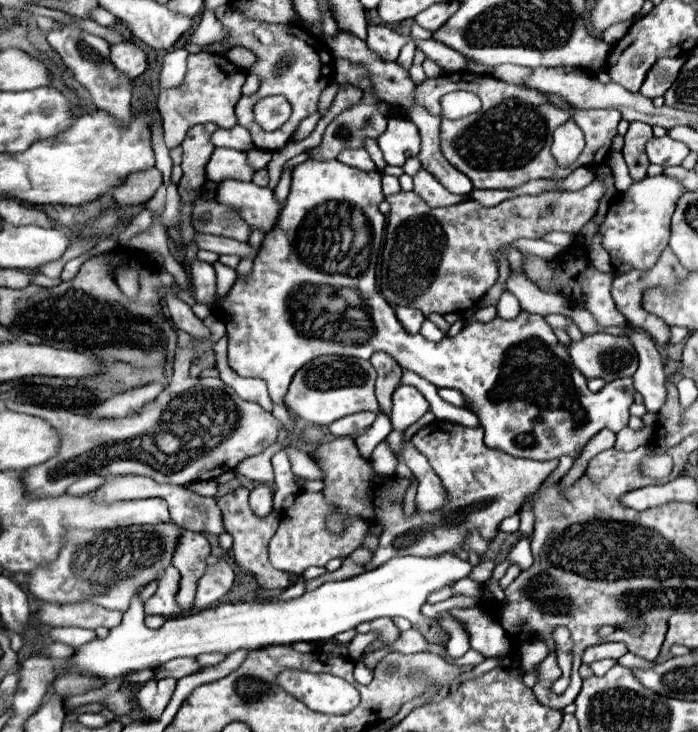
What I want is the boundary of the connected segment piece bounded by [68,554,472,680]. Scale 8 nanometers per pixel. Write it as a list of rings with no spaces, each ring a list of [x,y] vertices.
[[[444,554],[436,558],[392,558],[376,570],[362,572],[340,582],[326,582],[320,588],[288,602],[218,604],[196,614],[168,618],[158,630],[150,630],[144,624],[144,605],[140,600],[139,590],[132,599],[130,608],[123,614],[122,624],[112,628],[104,640],[96,638],[76,648],[76,654],[68,660],[68,664],[70,670],[110,680],[130,670],[158,668],[164,662],[180,656],[198,656],[204,652],[232,654],[242,648],[256,650],[272,644],[328,642],[336,634],[380,616],[404,616],[422,632],[428,644],[446,646],[450,634],[436,620],[422,616],[420,608],[430,592],[466,578],[470,572],[472,564],[460,560],[456,554]]]

